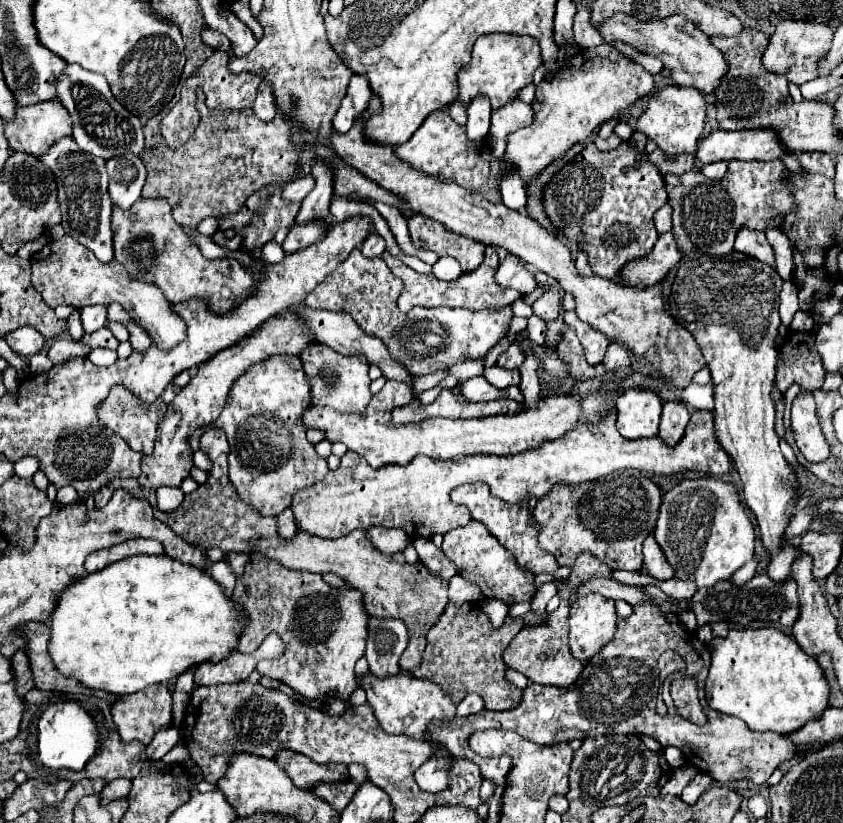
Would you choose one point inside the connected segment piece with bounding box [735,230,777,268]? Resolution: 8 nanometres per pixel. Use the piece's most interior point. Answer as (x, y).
(750, 242)

